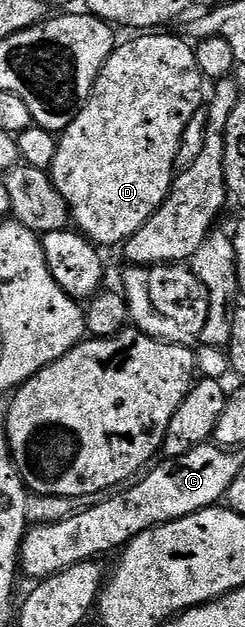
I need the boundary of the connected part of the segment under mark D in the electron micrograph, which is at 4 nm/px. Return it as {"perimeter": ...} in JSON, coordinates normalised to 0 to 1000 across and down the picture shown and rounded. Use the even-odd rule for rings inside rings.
{"perimeter":[[[571,54],[559,56],[571,57],[559,64],[522,64],[510,70],[502,65],[461,80],[441,97],[416,105],[400,124],[376,134],[376,148],[359,152],[359,158],[343,161],[343,167],[331,169],[310,187],[261,203],[257,211],[241,212],[229,225],[229,244],[204,266],[212,293],[233,300],[237,309],[278,325],[290,356],[396,392],[420,392],[420,389],[502,391],[506,384],[547,375],[653,333],[661,322],[682,316],[686,306],[702,301],[710,276],[722,273],[718,247],[735,238],[751,209],[763,204],[763,198],[792,187],[796,179],[824,172],[816,145],[841,139],[841,129],[808,112],[796,75],[763,62],[751,62],[751,65],[731,64],[718,57],[653,56],[669,54]]]}

